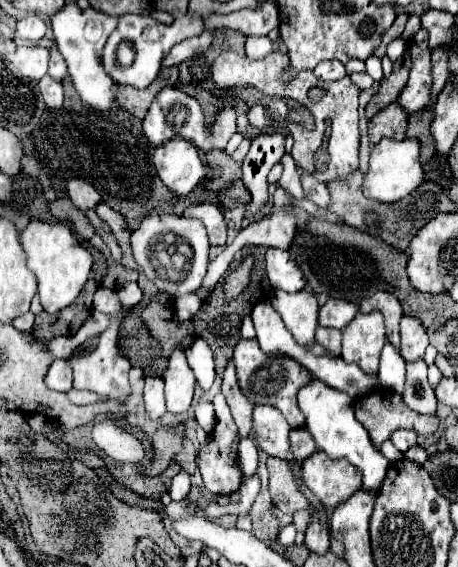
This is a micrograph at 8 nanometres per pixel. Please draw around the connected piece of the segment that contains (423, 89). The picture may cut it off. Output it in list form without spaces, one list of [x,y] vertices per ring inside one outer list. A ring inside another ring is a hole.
[[[417,31],[409,47],[411,53],[411,71],[409,81],[401,89],[397,103],[405,113],[415,113],[427,107],[427,97],[431,91],[431,51],[427,47],[427,35]]]

